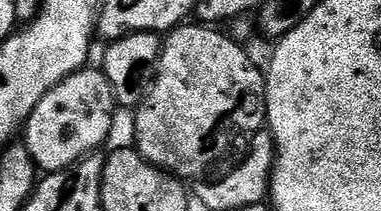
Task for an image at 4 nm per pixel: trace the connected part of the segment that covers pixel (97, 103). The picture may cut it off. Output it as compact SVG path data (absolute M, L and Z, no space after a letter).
M87 66L60 82L32 110L24 125L24 143L35 165L43 173L62 172L77 164L83 156L97 153L114 128L116 101L112 82L101 67Z

